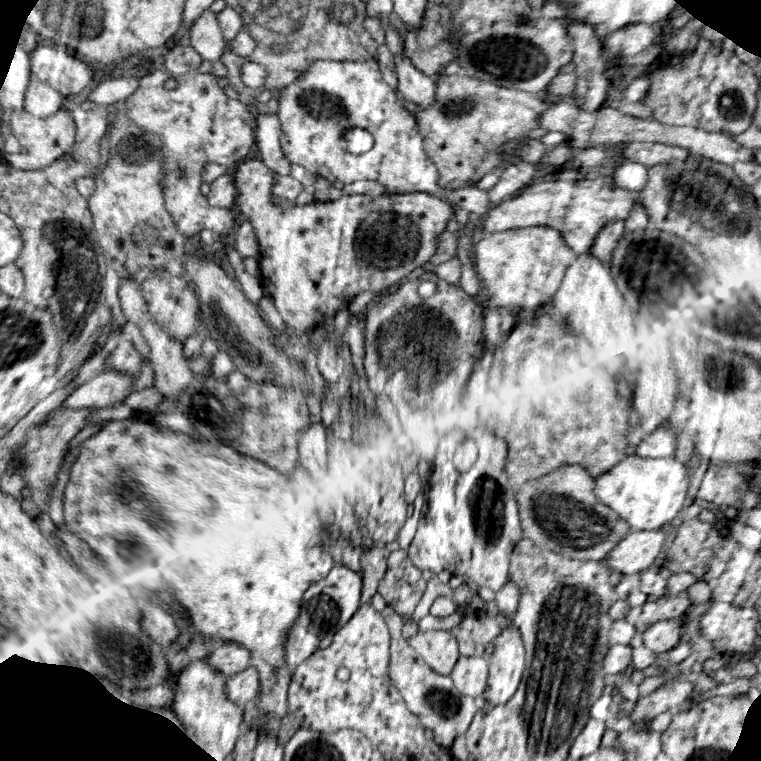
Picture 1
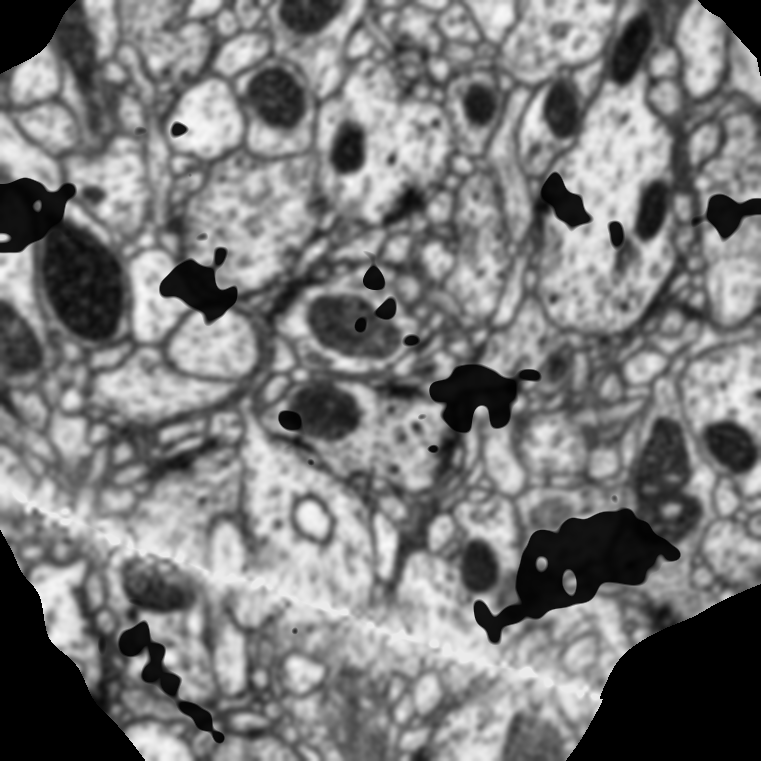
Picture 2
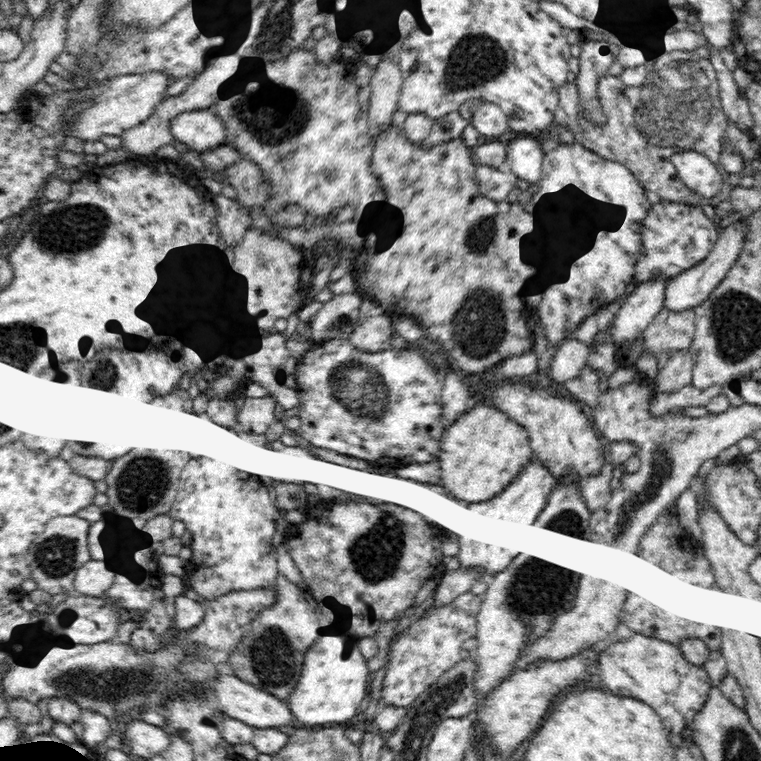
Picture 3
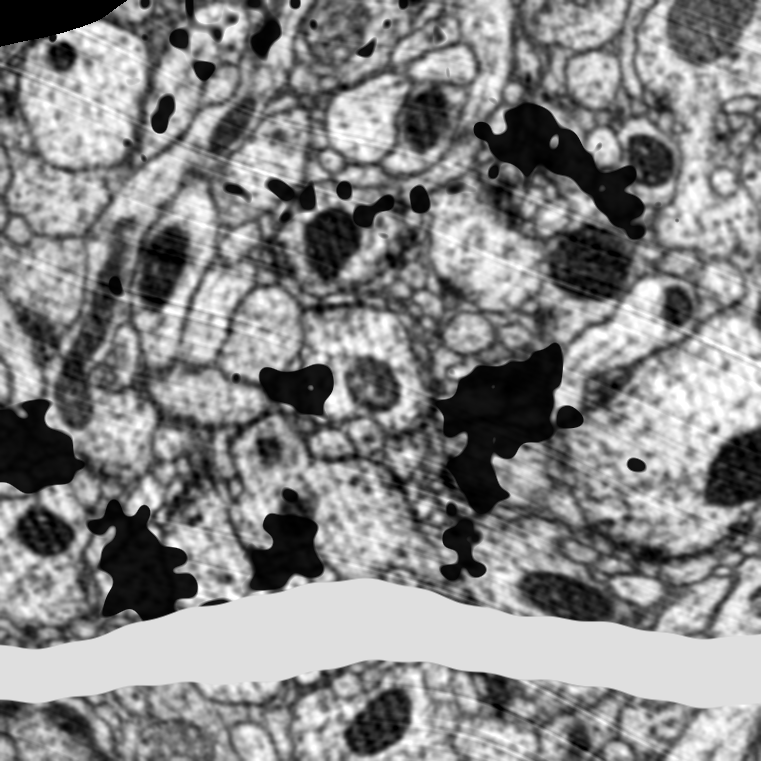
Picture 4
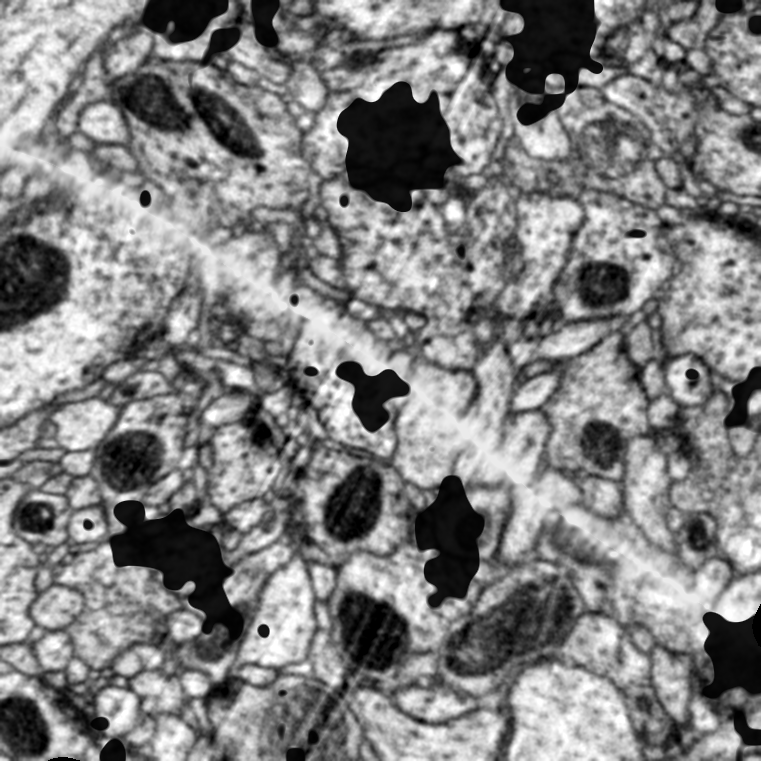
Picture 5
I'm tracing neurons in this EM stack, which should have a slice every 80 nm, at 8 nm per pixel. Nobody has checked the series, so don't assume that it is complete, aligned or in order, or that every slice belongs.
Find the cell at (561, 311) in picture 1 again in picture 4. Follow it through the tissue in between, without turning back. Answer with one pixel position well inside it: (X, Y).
(211, 309)

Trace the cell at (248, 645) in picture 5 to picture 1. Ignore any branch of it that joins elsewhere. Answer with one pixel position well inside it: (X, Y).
(647, 491)

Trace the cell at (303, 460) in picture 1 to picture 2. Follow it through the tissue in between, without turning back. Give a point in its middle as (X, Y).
(511, 295)

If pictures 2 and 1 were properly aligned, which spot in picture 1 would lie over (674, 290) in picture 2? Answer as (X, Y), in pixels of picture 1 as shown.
(47, 483)

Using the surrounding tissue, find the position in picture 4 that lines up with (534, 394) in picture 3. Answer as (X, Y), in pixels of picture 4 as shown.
(213, 410)

